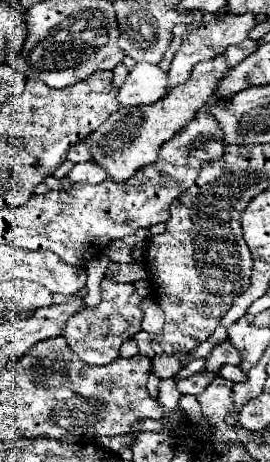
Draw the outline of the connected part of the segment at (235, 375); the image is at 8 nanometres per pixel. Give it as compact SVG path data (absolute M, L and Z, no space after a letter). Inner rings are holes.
M225 365L219 373L221 373L221 377L231 379L231 381L235 381L235 383L243 383L243 381L247 381L247 375L245 375L239 367L235 367L235 365Z

